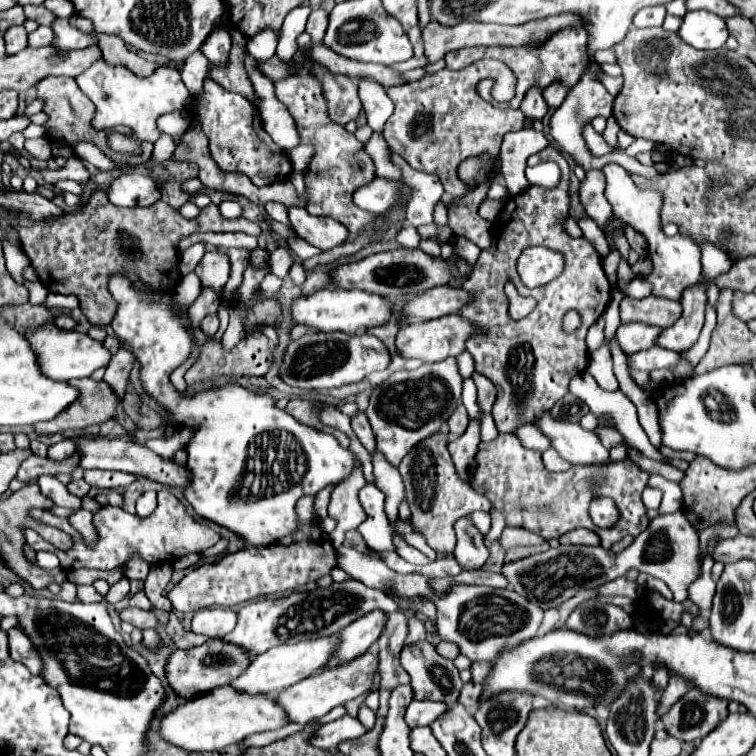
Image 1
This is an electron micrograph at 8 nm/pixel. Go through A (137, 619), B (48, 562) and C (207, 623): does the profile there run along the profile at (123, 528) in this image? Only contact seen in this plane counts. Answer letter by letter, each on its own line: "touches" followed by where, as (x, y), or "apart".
A: apart
B: touches (51, 553)
C: apart

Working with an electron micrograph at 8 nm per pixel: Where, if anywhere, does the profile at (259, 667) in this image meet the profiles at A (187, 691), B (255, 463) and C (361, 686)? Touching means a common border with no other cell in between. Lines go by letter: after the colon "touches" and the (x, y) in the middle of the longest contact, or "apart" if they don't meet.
A: touches (243, 670)
B: apart
C: touches (301, 679)

